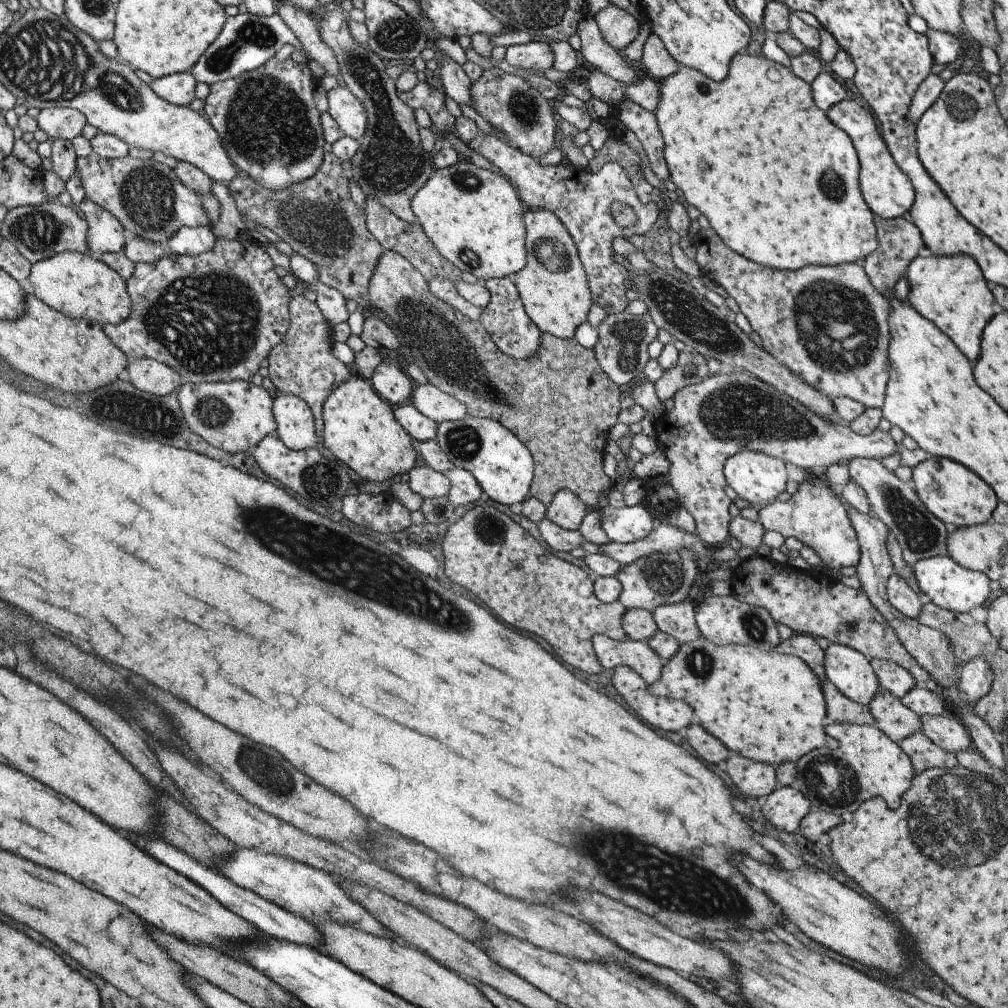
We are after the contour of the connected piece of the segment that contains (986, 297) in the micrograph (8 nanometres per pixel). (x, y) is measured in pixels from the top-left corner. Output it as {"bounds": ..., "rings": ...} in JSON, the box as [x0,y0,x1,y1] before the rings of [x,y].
{"bounds":[907,254,995,360],"rings":[[[955,254],[952,256],[931,255],[929,257],[916,257],[907,268],[909,284],[908,300],[910,304],[930,322],[933,322],[952,342],[962,351],[968,360],[976,360],[980,356],[983,330],[988,321],[995,315],[992,310],[995,298],[990,284],[984,278],[979,264],[969,254]]]}

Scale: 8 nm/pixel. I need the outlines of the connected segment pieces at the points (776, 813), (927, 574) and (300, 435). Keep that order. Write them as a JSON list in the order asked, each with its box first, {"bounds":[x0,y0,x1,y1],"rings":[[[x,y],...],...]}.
[{"bounds":[762,786,812,832],"rings":[[[778,786],[766,797],[762,812],[774,826],[794,832],[803,818],[812,812],[812,806],[802,791],[794,790],[794,786]]]},{"bounds":[913,555,994,613],"rings":[[[949,555],[919,560],[913,565],[913,572],[915,573],[914,577],[919,582],[919,589],[929,597],[929,600],[952,612],[968,613],[972,608],[982,606],[988,600],[994,587],[986,574],[960,566]]]},{"bounds":[275,393,324,450],"rings":[[[278,393],[275,400],[277,435],[292,450],[324,450],[318,442],[315,415],[308,403],[288,393]]]}]

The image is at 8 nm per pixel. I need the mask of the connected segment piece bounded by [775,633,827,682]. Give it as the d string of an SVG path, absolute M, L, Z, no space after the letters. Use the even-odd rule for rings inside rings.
M793 633L791 637L780 641L775 649L782 654L800 657L822 682L826 680L825 650L818 645L813 636L804 633Z

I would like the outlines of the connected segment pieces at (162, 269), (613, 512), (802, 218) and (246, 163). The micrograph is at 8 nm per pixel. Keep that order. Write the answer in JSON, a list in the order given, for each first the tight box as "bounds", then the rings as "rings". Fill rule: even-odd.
[{"bounds":[104,237,291,384],"rings":[[[218,237],[212,250],[199,255],[176,255],[176,258],[169,258],[168,254],[165,254],[156,262],[136,264],[135,271],[126,280],[126,283],[127,291],[131,295],[133,304],[131,316],[117,325],[104,325],[104,330],[107,331],[107,335],[112,339],[112,342],[117,347],[120,347],[120,350],[123,350],[124,354],[127,354],[130,358],[156,358],[156,360],[172,366],[174,370],[180,370],[180,374],[184,374],[184,378],[182,378],[183,383],[204,384],[236,379],[250,381],[252,376],[258,372],[262,360],[269,356],[271,350],[283,341],[283,338],[289,332],[288,326],[291,326],[291,324],[288,324],[288,304],[291,304],[290,294],[288,294],[286,286],[282,284],[282,280],[276,276],[274,262],[268,256],[268,252],[262,250],[260,246],[254,248],[252,242],[250,242],[250,248],[248,248],[248,246],[244,246],[238,240]],[[222,350],[228,350],[228,364],[224,362]]]},{"bounds":[600,503,655,543],"rings":[[[647,503],[631,507],[626,505],[624,508],[614,508],[609,505],[600,510],[603,512],[602,526],[612,543],[633,543],[645,539],[655,529],[653,512]]]},{"bounds":[654,52,879,271],"rings":[[[742,52],[735,54],[732,57],[732,60],[729,64],[728,76],[724,78],[722,82],[716,82],[707,76],[704,76],[699,70],[695,68],[690,68],[682,65],[674,74],[667,76],[665,79],[662,79],[659,83],[659,103],[657,104],[657,109],[654,111],[657,116],[657,121],[663,134],[663,139],[665,142],[664,145],[664,158],[666,159],[670,176],[669,178],[673,179],[674,184],[676,184],[678,188],[678,193],[683,197],[685,204],[692,204],[698,210],[700,210],[701,214],[704,214],[706,218],[709,220],[710,226],[718,233],[718,236],[724,241],[724,244],[731,248],[734,252],[741,254],[743,257],[749,258],[758,264],[763,264],[764,266],[772,266],[772,268],[776,268],[776,270],[791,270],[795,271],[806,264],[818,264],[818,265],[839,265],[842,263],[853,263],[858,260],[858,258],[866,258],[869,254],[872,254],[876,247],[879,245],[877,239],[877,228],[875,227],[873,218],[874,214],[870,210],[870,207],[866,204],[864,197],[861,193],[860,183],[859,183],[859,158],[854,148],[852,139],[848,136],[847,132],[844,132],[839,126],[836,126],[831,120],[828,118],[828,115],[816,106],[813,90],[811,87],[811,83],[807,83],[802,78],[798,78],[790,68],[787,66],[782,66],[782,64],[778,64],[777,62],[772,62],[769,58],[766,58],[763,54],[760,56],[752,56],[748,52]]]},{"bounds":[204,57,322,191],"rings":[[[276,57],[269,58],[266,63],[253,71],[242,73],[227,81],[218,81],[209,85],[210,93],[204,101],[204,112],[215,127],[229,157],[235,162],[241,174],[256,178],[267,189],[281,191],[289,186],[313,177],[322,162],[322,127],[320,112],[314,104],[314,76],[308,64],[296,64],[290,57],[279,61]]]}]

